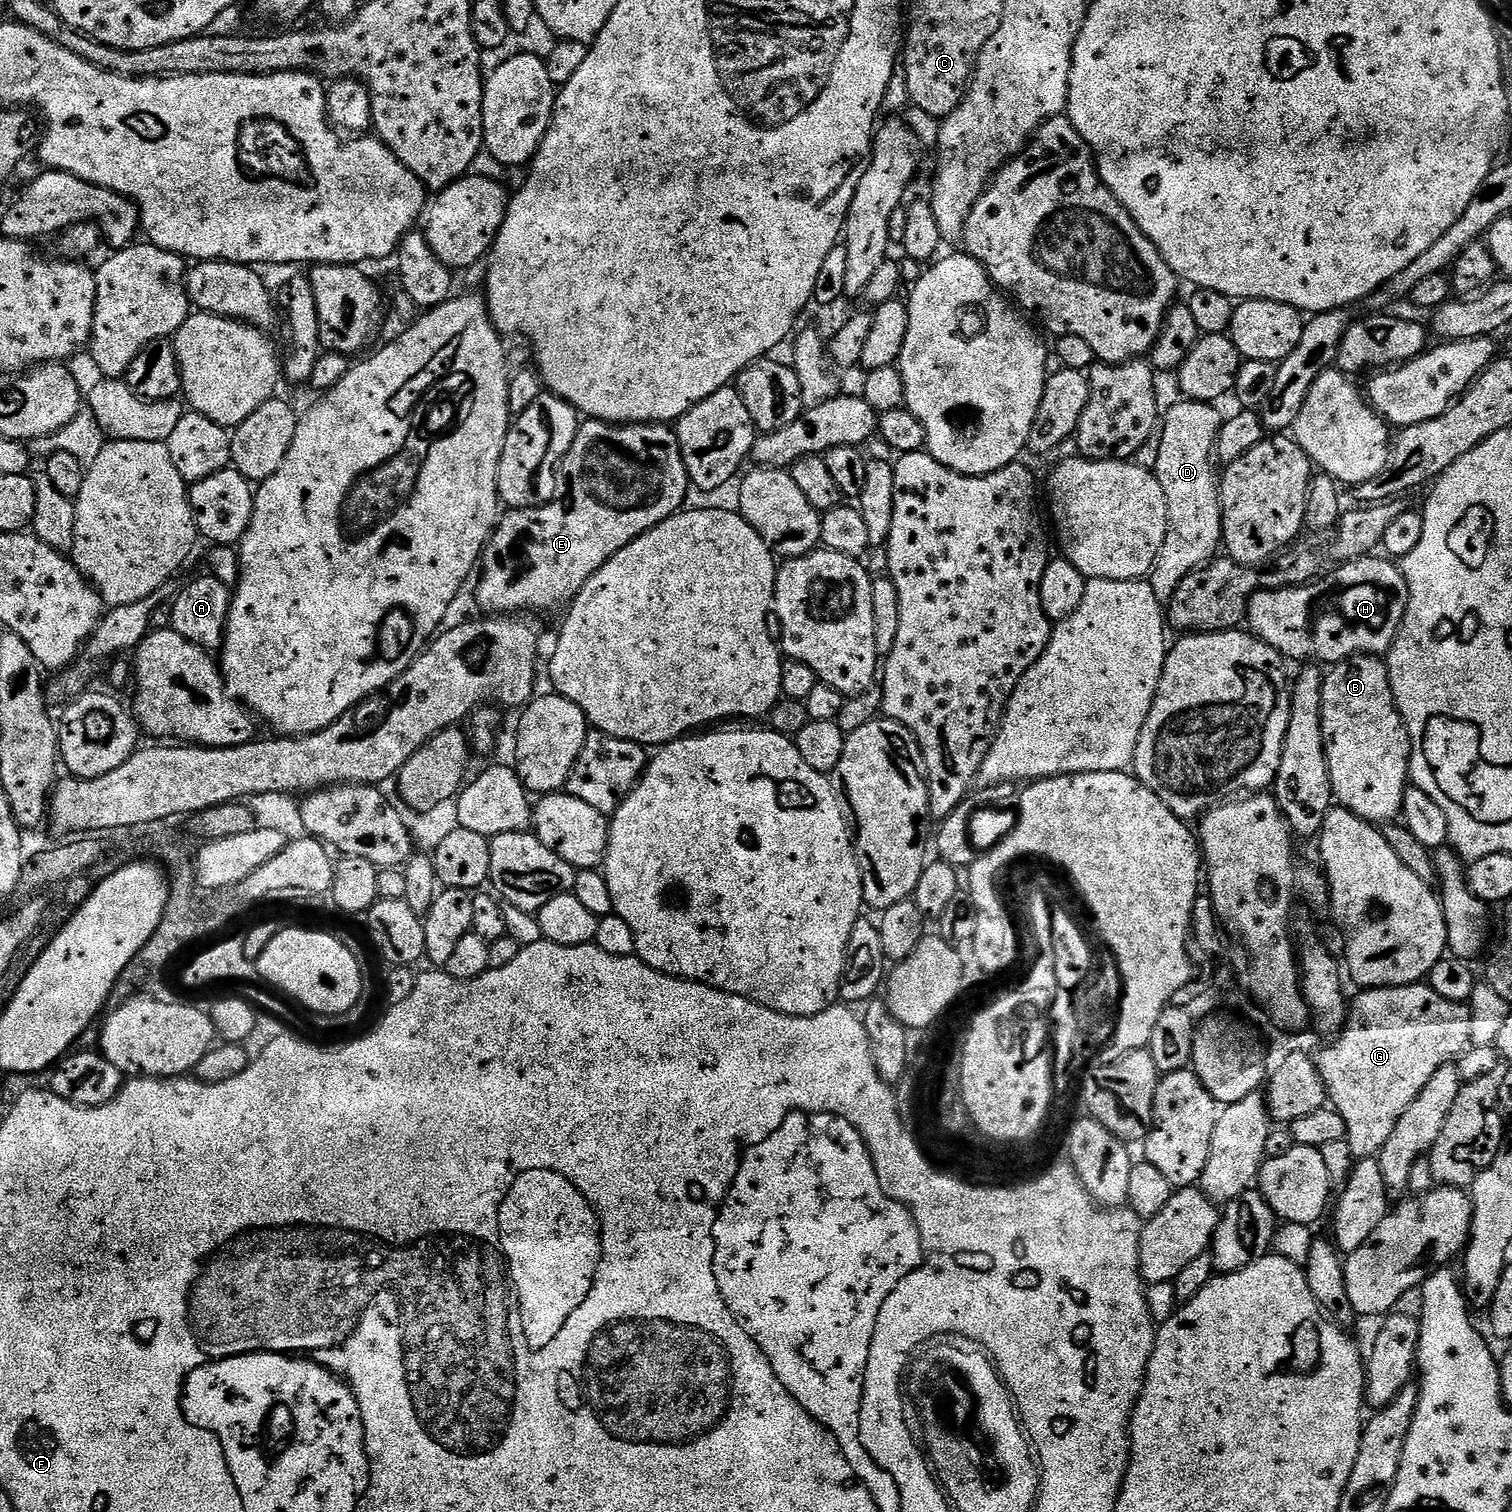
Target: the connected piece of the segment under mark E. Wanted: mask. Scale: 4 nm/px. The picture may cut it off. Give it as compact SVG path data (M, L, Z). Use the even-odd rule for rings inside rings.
M585 419L580 428L576 431L574 442L570 450L561 460L558 469L558 495L556 499L548 504L542 504L538 508L522 508L519 510L508 510L499 517L498 523L492 529L492 536L488 543L484 545L484 551L478 561L478 576L480 581L476 584L476 600L488 614L536 614L532 612L552 612L555 608L563 609L571 605L576 595L586 586L590 577L598 571L600 567L618 550L625 548L631 540L651 530L655 524L661 524L670 516L675 516L677 512L685 507L684 499L690 493L690 481L688 471L684 465L684 459L680 453L680 443L675 431L667 424L608 424L604 420Z

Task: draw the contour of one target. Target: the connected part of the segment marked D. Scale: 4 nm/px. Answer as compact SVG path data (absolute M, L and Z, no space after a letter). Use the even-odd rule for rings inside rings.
M1181 399L1181 404L1176 404L1168 413L1163 413L1162 447L1158 450L1158 462L1155 474L1162 486L1162 494L1166 494L1166 510L1168 511L1168 529L1166 538L1162 542L1162 550L1158 550L1158 558L1152 563L1150 583L1154 594L1162 602L1167 602L1174 590L1178 590L1178 582L1186 578L1195 568L1203 568L1217 555L1224 534L1224 517L1220 515L1220 485L1218 472L1212 469L1216 439L1220 433L1222 416L1215 412L1211 403L1202 400Z

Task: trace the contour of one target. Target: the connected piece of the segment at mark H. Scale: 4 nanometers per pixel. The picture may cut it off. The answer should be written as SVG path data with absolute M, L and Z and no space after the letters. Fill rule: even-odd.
M1369 554L1337 567L1340 569L1336 572L1336 609L1333 612L1320 612L1316 616L1311 587L1261 587L1248 600L1247 631L1269 644L1288 662L1308 662L1312 655L1324 655L1328 660L1339 662L1357 654L1379 657L1387 653L1408 608L1408 583L1391 559L1376 558Z

